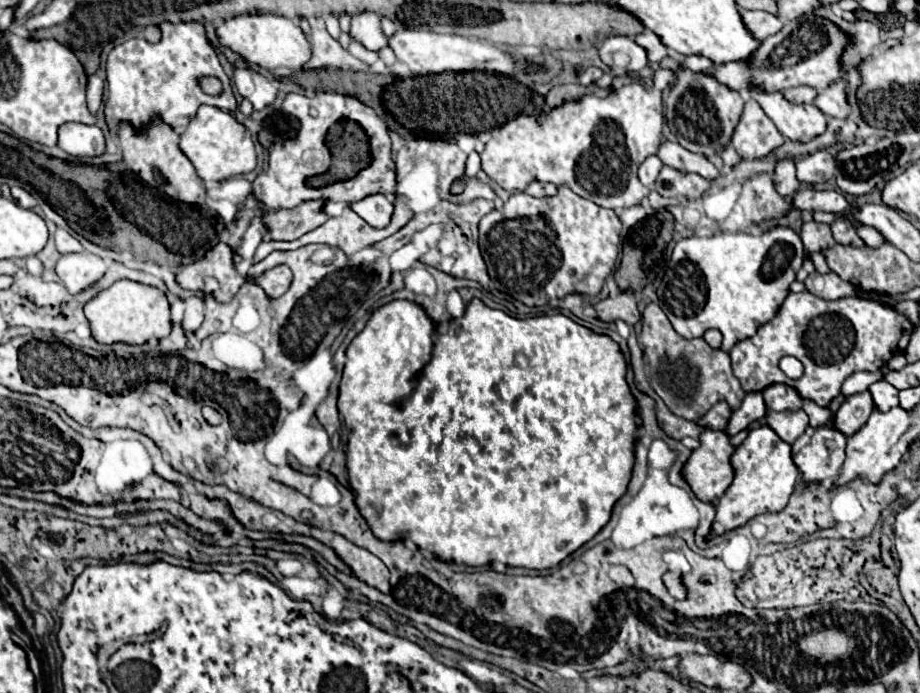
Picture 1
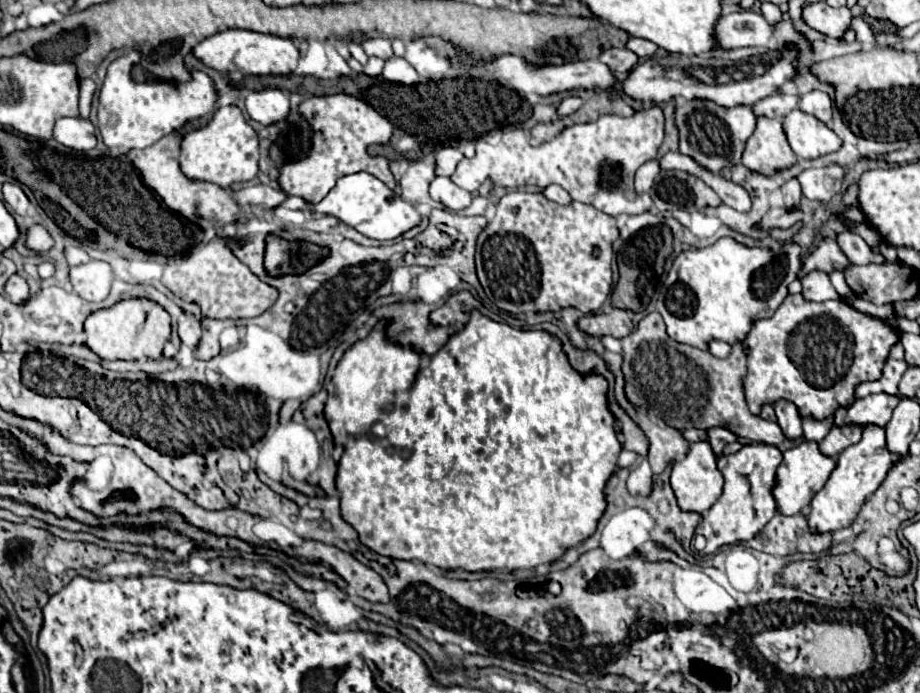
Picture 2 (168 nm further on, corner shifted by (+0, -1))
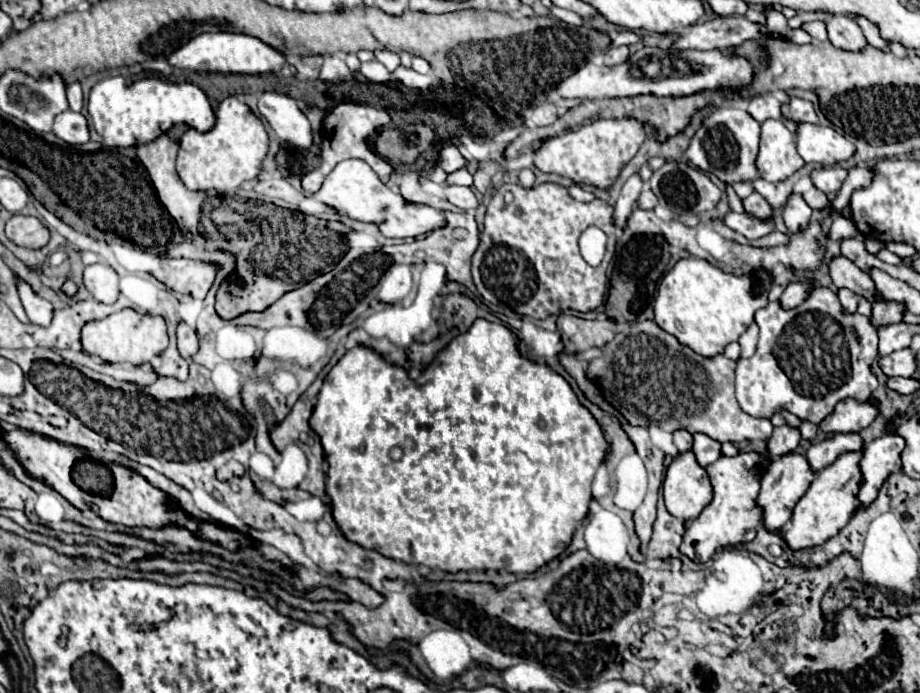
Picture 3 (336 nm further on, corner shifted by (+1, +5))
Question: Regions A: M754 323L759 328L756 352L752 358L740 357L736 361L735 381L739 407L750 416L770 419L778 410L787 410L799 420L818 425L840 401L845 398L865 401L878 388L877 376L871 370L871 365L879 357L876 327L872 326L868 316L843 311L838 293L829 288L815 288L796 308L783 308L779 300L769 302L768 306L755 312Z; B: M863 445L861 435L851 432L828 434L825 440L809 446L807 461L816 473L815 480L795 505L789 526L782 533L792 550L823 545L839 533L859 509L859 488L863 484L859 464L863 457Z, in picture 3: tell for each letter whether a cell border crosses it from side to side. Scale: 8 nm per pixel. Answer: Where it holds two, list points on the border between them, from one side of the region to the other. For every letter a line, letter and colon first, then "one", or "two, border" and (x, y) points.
A: one
B: two, border (861, 449), (841, 453), (829, 465), (826, 465), (816, 473)

